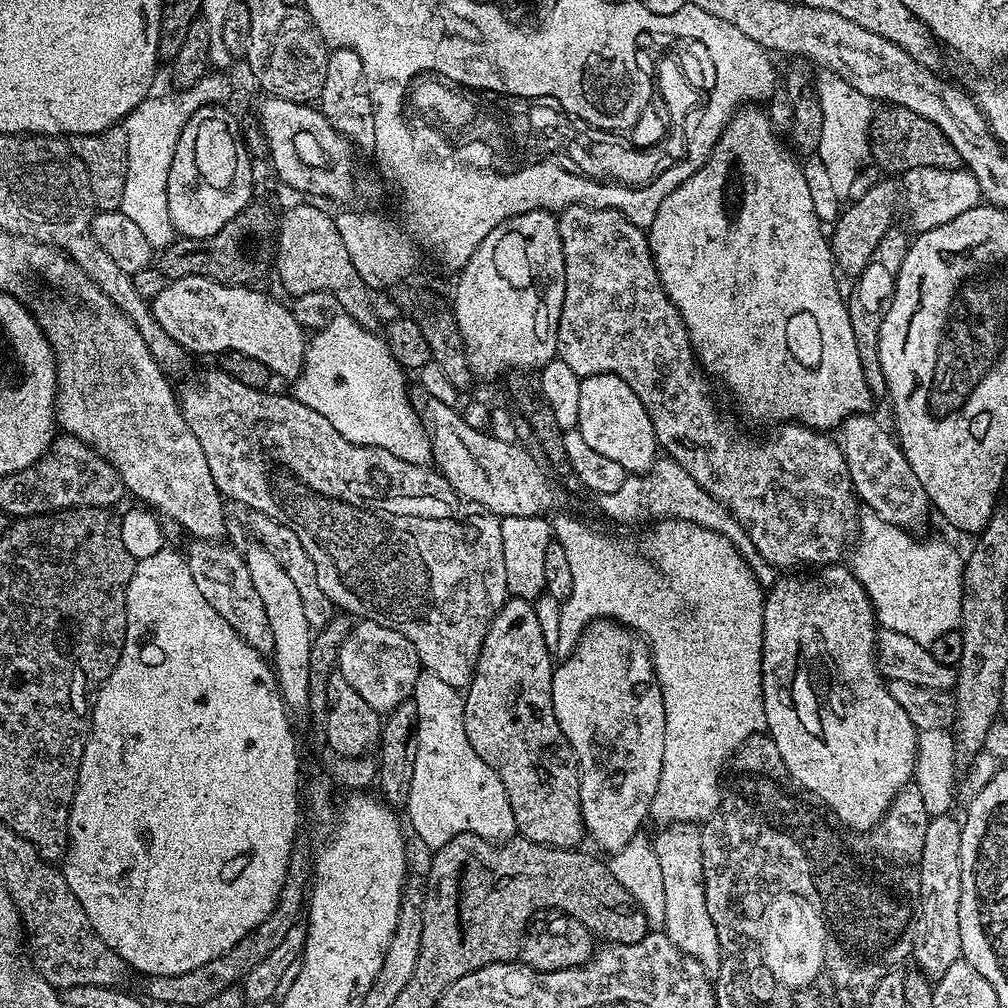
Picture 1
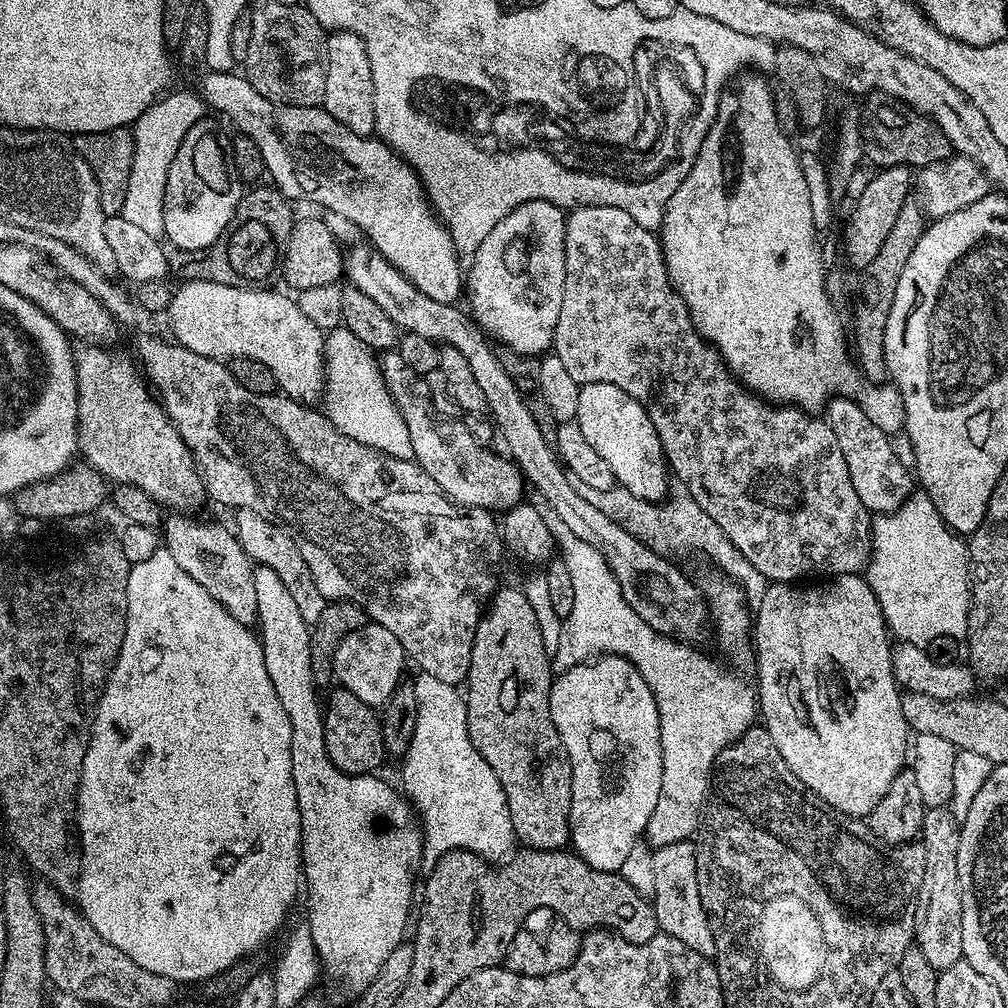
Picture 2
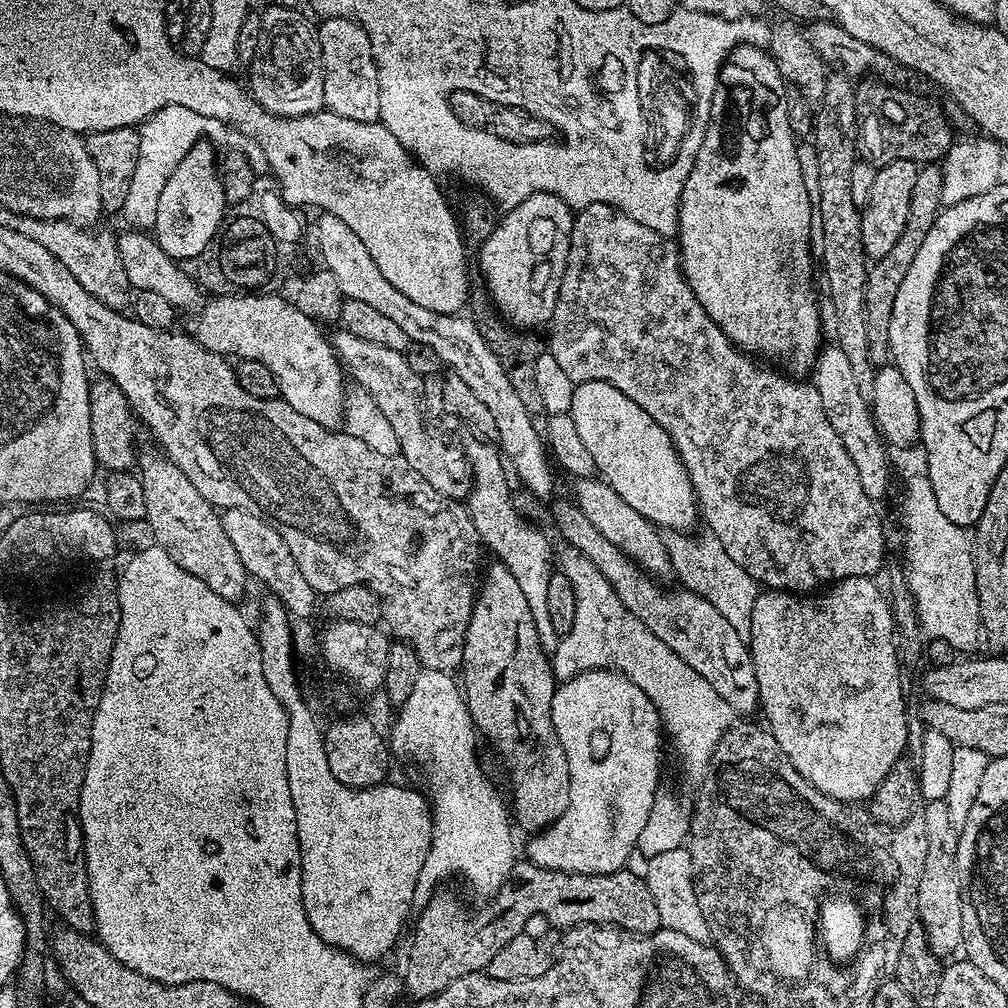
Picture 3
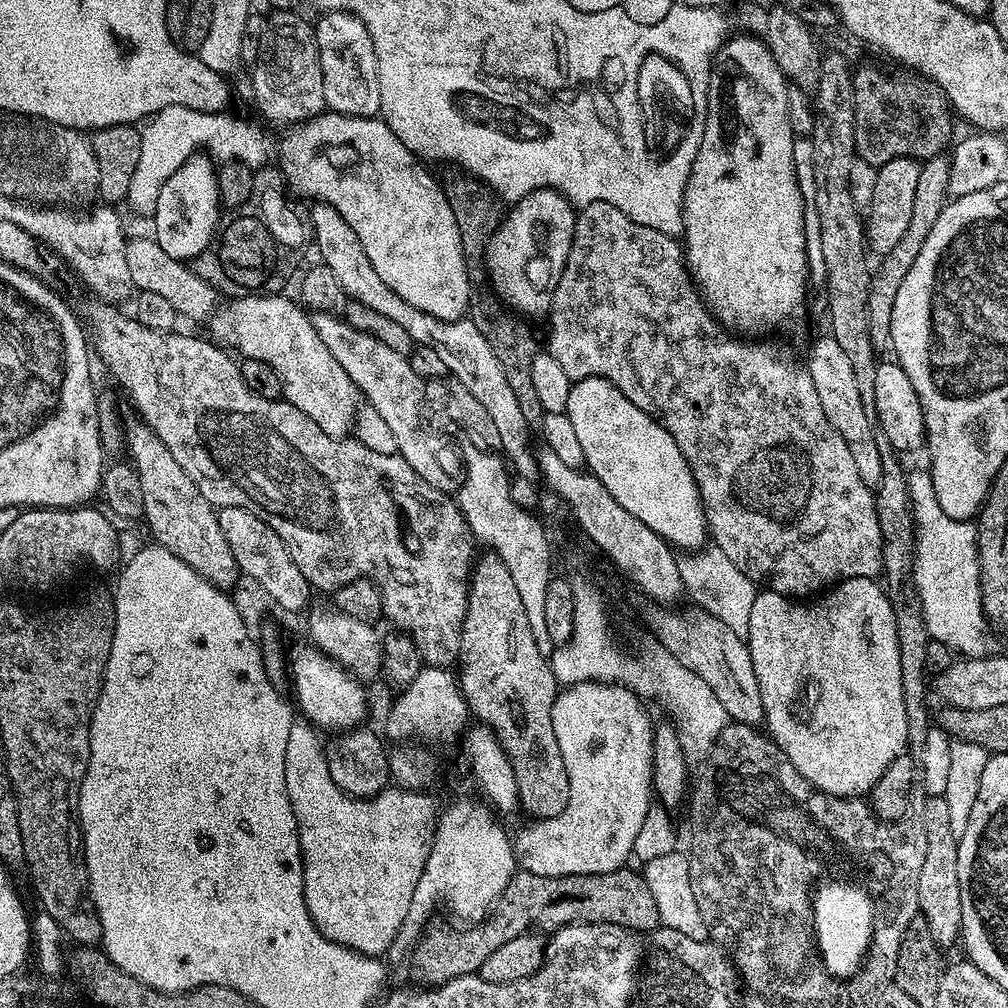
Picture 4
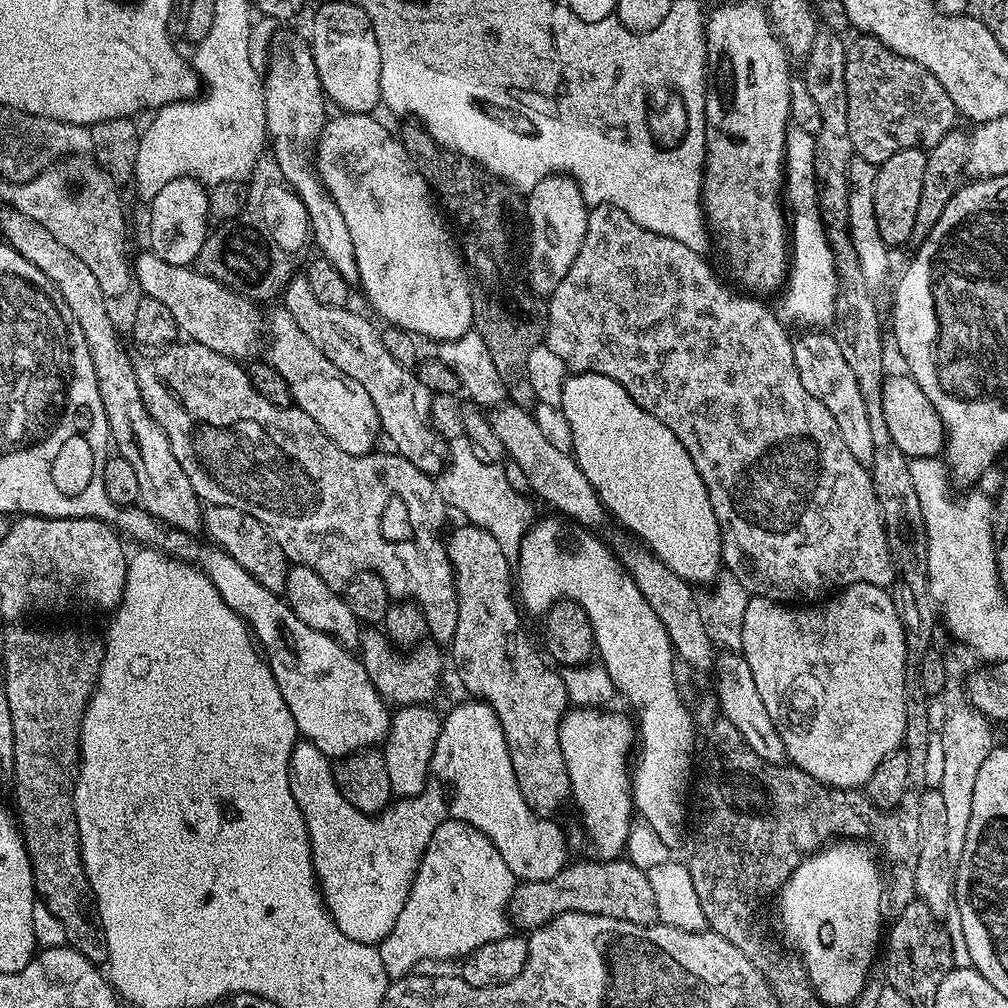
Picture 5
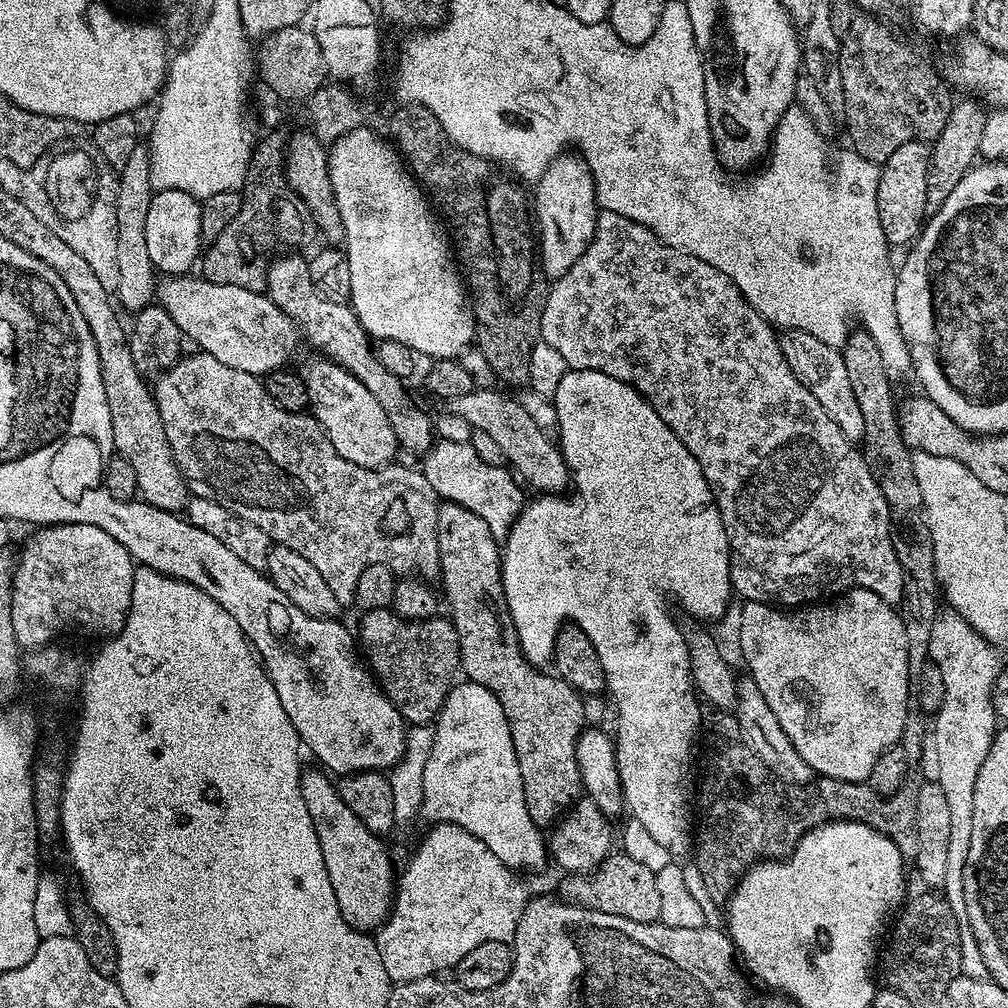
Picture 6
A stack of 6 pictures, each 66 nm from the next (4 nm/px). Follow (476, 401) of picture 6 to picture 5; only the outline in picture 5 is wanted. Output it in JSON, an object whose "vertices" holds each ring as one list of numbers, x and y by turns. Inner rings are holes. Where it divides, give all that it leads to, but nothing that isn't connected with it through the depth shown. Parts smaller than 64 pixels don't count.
{"vertices":[[511,402,497,404,487,413,488,422,498,434,499,441,505,447,507,459,516,463,518,471,524,475,524,480,549,504,561,512,561,517,575,522,588,530,596,527,606,517,606,509,600,501,600,495,594,486,582,474,575,459,569,453,558,450,540,431,535,415,529,409,520,408]]}

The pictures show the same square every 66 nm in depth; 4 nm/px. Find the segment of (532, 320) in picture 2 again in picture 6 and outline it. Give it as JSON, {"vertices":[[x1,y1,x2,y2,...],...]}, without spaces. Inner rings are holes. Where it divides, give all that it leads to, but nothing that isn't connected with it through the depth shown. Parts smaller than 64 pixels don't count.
{"vertices":[[567,155,554,157,534,184,534,220,538,225,538,236,540,232,538,264,549,281,566,274,566,270,570,270,570,266,578,262,578,258,592,241,598,215,596,183,592,181,586,162,579,155]]}

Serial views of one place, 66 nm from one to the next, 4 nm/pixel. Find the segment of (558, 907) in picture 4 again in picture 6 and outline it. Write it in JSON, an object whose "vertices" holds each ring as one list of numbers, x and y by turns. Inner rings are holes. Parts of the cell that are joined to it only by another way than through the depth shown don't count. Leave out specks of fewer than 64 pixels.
{"vertices":[[622,850,613,851,603,864,592,872,568,874,560,884,561,901,577,904,602,914,614,914,618,918,630,918,630,922,655,924,662,914,658,895,658,878,650,866,641,866]]}

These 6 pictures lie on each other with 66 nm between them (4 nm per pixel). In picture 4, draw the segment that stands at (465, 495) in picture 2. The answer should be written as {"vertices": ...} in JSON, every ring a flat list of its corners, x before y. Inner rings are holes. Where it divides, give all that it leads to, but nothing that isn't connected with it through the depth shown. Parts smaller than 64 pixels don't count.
{"vertices":[[312,312,312,325,318,330,326,350,334,354,338,366,350,374,357,392,366,398,373,413,381,416,390,428,390,433,397,442,396,452,406,463,430,486,452,494,457,491,464,479,464,464,461,463,459,451,448,444,443,444,436,436,431,436,420,425,420,406,424,400,425,381,420,380,410,366,407,356,390,350,378,338,362,329,355,329,340,316,331,316,328,312]]}

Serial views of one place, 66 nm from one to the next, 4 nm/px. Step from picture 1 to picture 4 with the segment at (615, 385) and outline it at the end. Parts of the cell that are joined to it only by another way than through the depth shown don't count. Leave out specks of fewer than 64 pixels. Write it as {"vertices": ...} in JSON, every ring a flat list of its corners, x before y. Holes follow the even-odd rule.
{"vertices":[[600,376,573,383,567,414,574,431,578,433,578,442,582,445,587,471,597,476,602,486,606,486,606,490,614,494,622,510,630,510,630,514,634,514,638,522,646,522,646,526,650,526,654,534,668,541,673,549,700,550,705,547,710,536,708,519,704,516,704,503,700,501,694,474,682,450,678,450,678,442,674,442,674,438,659,422,650,418,650,414,638,410,638,406,634,406,634,402,630,402,630,398,622,394,622,390,618,390,611,382,603,380]]}

